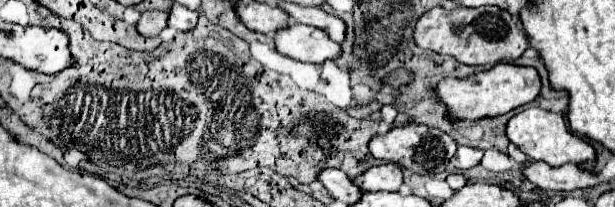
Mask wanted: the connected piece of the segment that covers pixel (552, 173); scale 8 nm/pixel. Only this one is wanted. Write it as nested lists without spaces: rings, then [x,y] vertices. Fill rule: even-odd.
[[[529,162],[527,168],[523,170],[529,182],[539,186],[541,190],[577,190],[577,188],[589,188],[599,184],[599,176],[595,172],[583,170],[581,166],[575,164],[565,164],[565,166],[549,166],[545,162]]]

